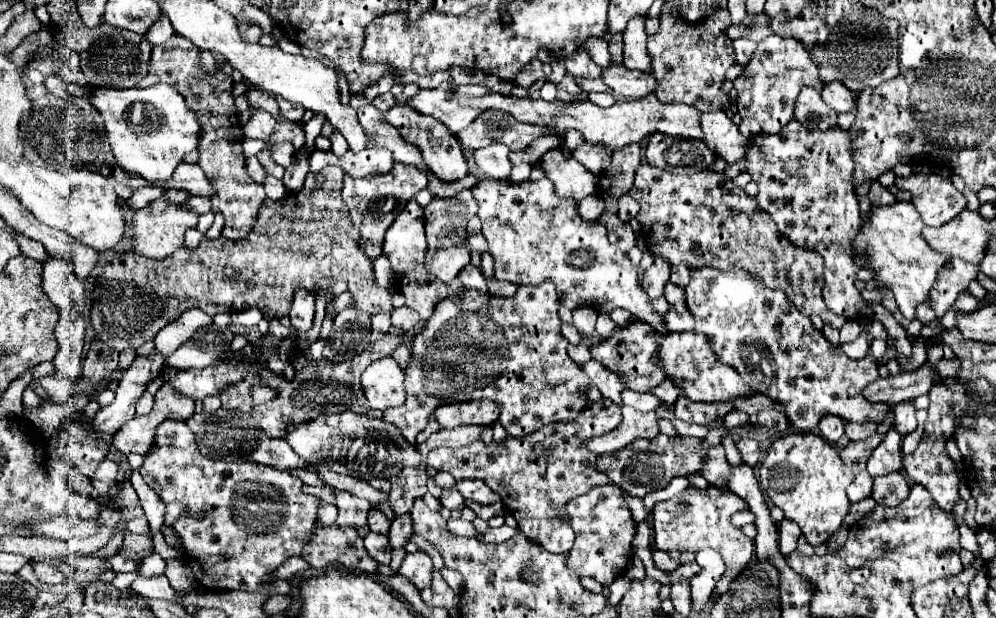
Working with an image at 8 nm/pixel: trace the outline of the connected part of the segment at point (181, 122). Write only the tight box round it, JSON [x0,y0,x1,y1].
[76,84,200,180]

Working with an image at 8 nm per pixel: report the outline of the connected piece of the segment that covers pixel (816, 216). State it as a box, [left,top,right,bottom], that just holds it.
[746,120,870,320]

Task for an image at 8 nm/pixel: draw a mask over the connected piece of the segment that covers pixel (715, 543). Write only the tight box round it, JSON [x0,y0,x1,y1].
[652,486,754,600]

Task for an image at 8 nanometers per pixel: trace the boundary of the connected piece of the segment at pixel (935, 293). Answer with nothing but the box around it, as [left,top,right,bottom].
[928,258,980,310]

